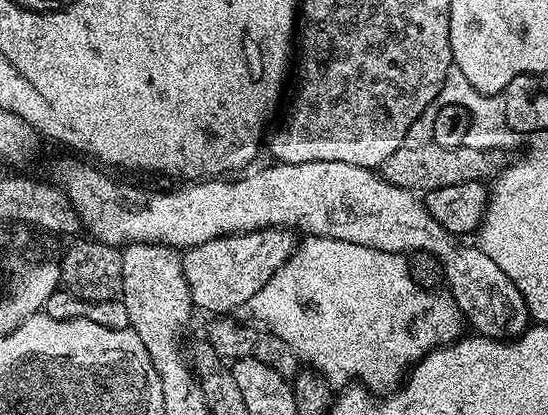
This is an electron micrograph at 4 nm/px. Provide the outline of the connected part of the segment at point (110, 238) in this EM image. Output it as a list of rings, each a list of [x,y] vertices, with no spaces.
[[[67,159],[60,165],[58,186],[66,192],[67,200],[75,207],[85,231],[87,227],[86,234],[111,247],[122,249],[129,243],[162,243],[165,247],[190,249],[205,245],[205,241],[213,241],[222,235],[240,235],[266,227],[294,229],[296,232],[304,231],[302,234],[307,237],[349,241],[369,249],[392,251],[394,255],[432,255],[440,265],[445,287],[446,283],[448,287],[446,290],[457,305],[460,316],[466,322],[468,319],[471,322],[470,330],[482,338],[504,341],[517,339],[528,330],[532,322],[517,285],[509,276],[501,273],[501,265],[494,263],[493,257],[485,254],[478,245],[471,244],[470,247],[467,241],[457,241],[456,236],[450,235],[444,227],[437,225],[437,221],[433,221],[426,202],[416,192],[398,188],[370,167],[345,165],[345,161],[305,161],[301,165],[272,162],[271,167],[263,167],[252,175],[240,174],[235,177],[240,179],[232,183],[226,183],[228,180],[223,177],[212,177],[191,181],[186,185],[175,185],[179,187],[172,191],[150,191],[147,187],[134,187],[131,183],[110,179],[106,170],[90,162],[79,162],[83,163]]]

